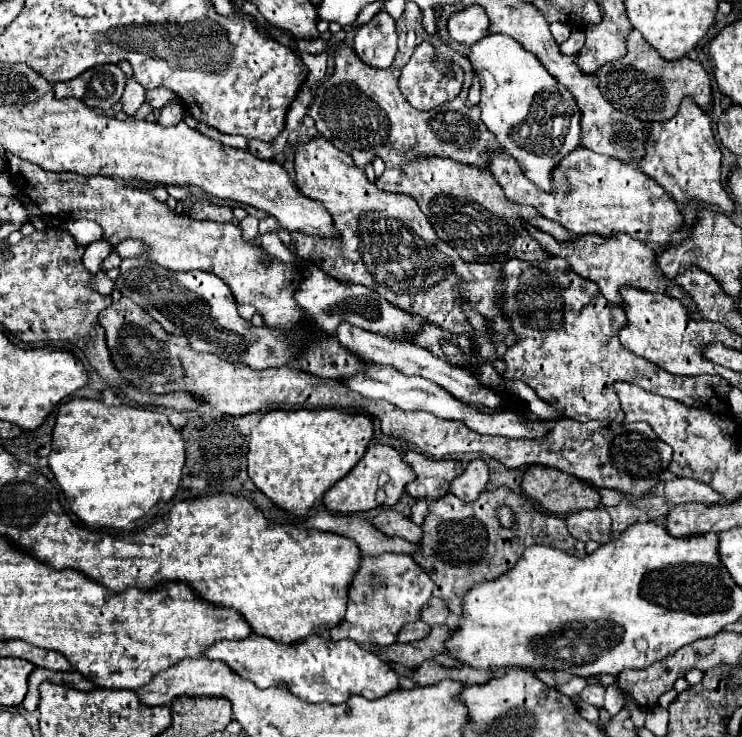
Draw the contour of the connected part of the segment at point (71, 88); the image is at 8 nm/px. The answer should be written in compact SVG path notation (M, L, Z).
M101 64L83 72L75 80L65 84L55 84L55 96L59 98L79 98L87 106L101 112L111 112L111 108L121 100L125 92L127 74L117 64Z

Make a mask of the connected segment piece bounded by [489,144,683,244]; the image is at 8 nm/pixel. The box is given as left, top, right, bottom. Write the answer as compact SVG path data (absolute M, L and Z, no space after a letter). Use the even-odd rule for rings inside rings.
M583 144L575 148L575 152L567 154L553 168L551 192L535 188L535 184L531 184L523 176L515 158L503 148L491 154L489 172L495 176L509 200L533 206L541 216L559 222L563 228L577 236L591 232L601 236L613 236L625 232L641 242L667 244L671 240L671 234L681 226L683 220L677 202L671 200L671 196L637 166L623 164L621 160L615 160L611 156L591 152Z

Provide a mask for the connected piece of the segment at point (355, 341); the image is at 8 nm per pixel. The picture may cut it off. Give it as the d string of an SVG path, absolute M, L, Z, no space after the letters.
M339 324L335 336L337 336L339 344L343 344L343 348L351 348L351 352L355 352L355 356L359 356L363 360L391 364L393 368L397 368L399 372L403 372L407 376L423 376L427 380L433 380L435 384L449 390L457 400L463 400L467 404L483 404L487 408L497 410L501 406L501 402L503 402L499 394L493 394L493 390L483 388L468 370L451 366L445 360L433 356L429 350L419 348L419 346L415 346L411 342L397 342L397 340L391 340L391 338L385 338L385 336L379 336L379 334L371 334L367 330L359 330L359 328L351 326L351 324Z

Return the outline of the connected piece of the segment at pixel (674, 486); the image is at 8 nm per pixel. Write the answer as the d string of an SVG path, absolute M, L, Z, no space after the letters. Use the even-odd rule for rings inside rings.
M673 478L665 482L665 502L669 506L677 506L683 502L703 502L703 504L717 504L721 494L711 490L711 486L697 482L693 478Z

